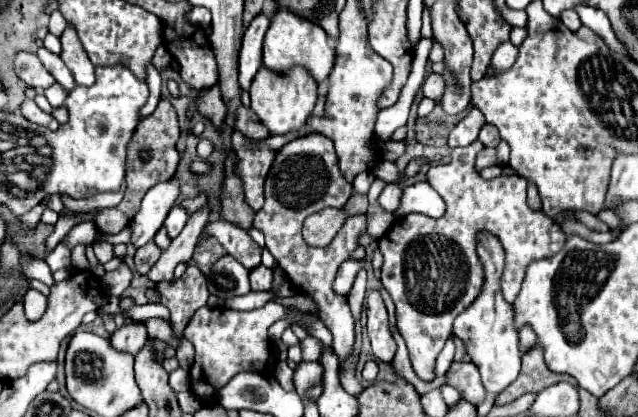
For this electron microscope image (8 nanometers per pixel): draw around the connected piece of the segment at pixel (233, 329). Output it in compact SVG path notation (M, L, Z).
M266 303L260 309L254 311L232 311L226 307L202 307L198 309L188 327L184 329L184 337L194 345L196 359L190 369L190 379L192 379L192 389L198 397L212 399L232 375L240 371L266 371L270 365L276 361L276 357L270 351L266 331L274 321L280 321L286 317L288 311L280 303Z

